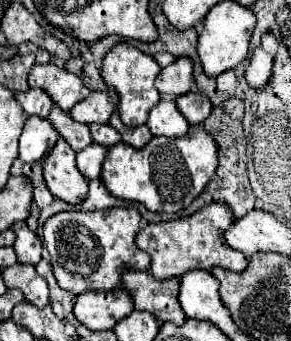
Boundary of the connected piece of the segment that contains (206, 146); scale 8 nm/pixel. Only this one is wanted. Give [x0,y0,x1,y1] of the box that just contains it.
[100,100,218,212]

